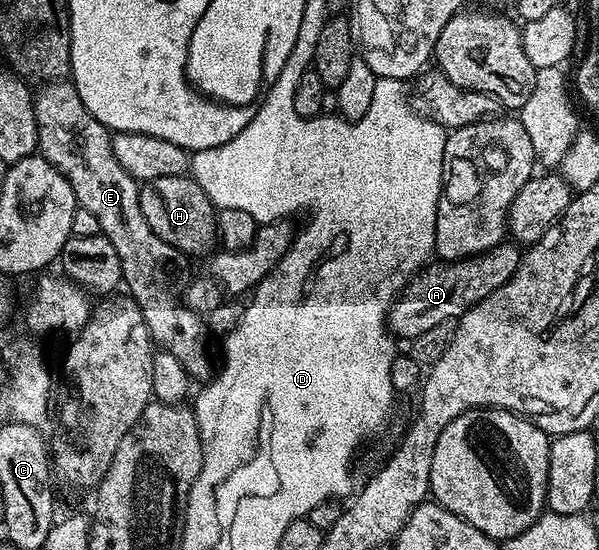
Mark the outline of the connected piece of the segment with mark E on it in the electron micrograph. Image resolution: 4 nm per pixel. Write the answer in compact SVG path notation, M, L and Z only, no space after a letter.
M57 80L41 85L35 91L32 103L34 104L34 120L38 124L38 154L43 161L51 164L74 188L77 206L86 208L98 219L100 233L110 244L114 244L114 252L118 252L118 260L122 264L122 282L127 293L140 305L142 316L148 325L148 331L153 343L159 349L170 352L182 368L186 368L189 379L208 380L214 373L212 358L208 355L208 334L204 331L205 319L201 315L190 312L179 297L176 298L168 291L168 285L176 278L176 269L180 266L182 255L175 250L162 236L154 236L150 224L146 224L146 216L142 216L140 207L140 186L135 178L131 178L118 164L112 147L113 135L92 113L82 104L75 85L68 80Z

